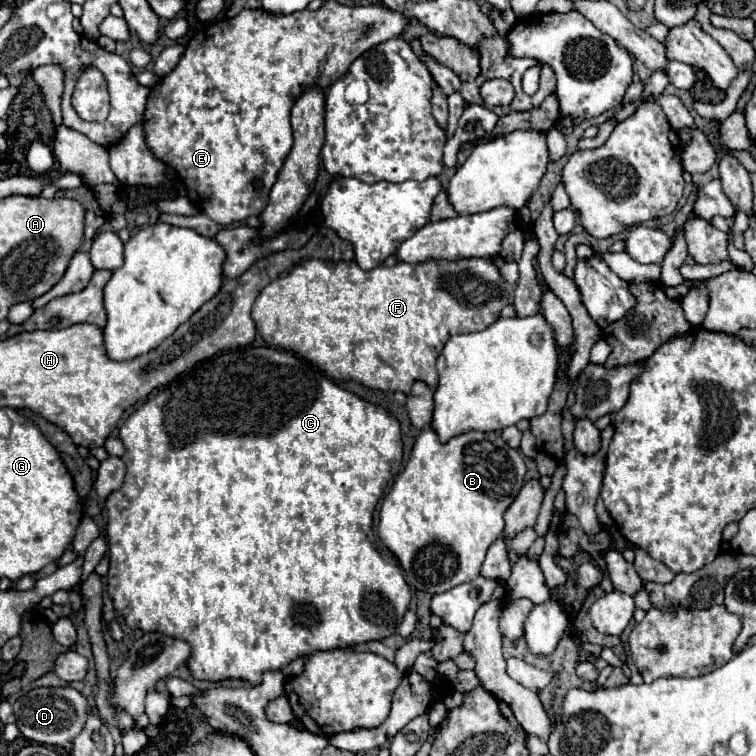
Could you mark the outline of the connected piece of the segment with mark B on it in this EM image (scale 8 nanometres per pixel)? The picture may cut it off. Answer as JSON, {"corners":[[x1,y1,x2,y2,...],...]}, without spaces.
{"corners":[[432,426,424,428,412,446,404,470,382,500,378,524,378,536,398,558,406,574,406,582,416,590,440,594,474,580,480,574,488,546,502,536,502,514,524,486,524,476,524,456,518,450,512,450,498,432,470,430,442,444]]}

